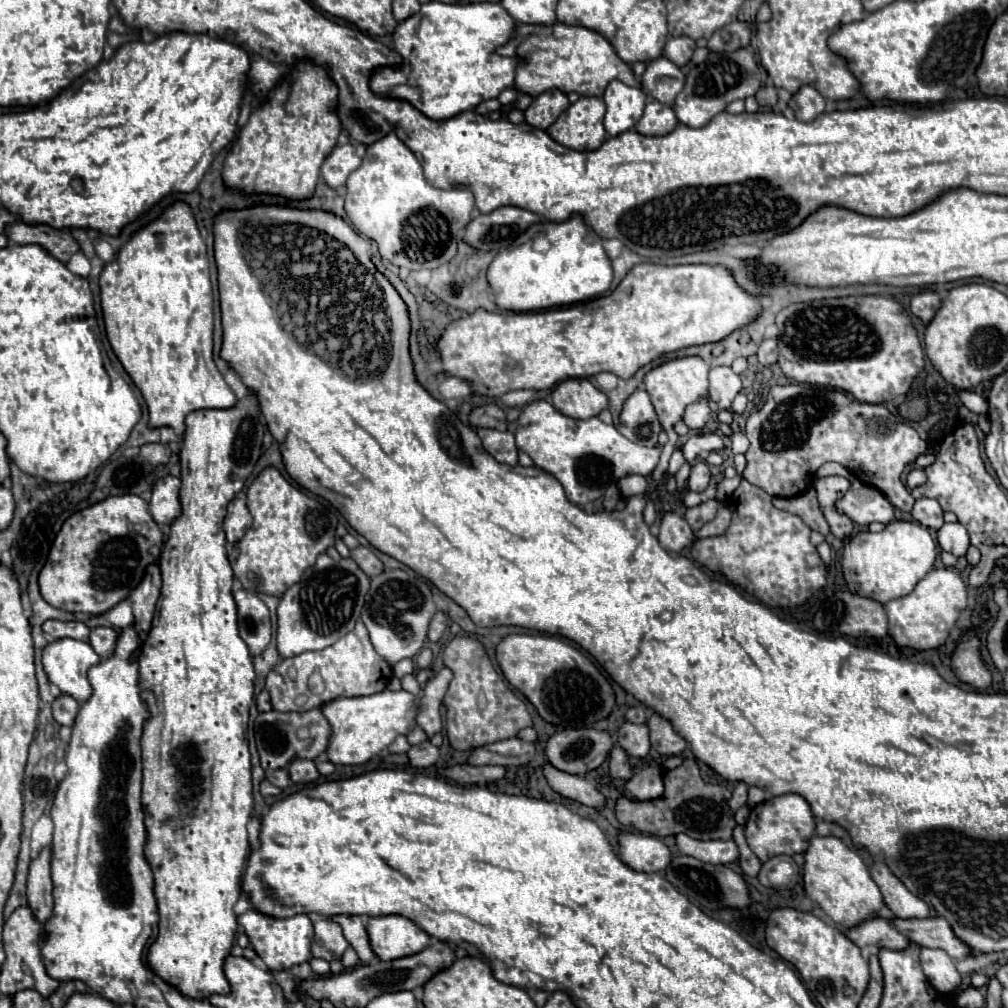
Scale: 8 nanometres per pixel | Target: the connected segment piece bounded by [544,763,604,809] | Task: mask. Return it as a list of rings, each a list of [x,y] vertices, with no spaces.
[[[550,763],[544,765],[544,775],[546,775],[550,787],[554,791],[558,791],[560,795],[570,797],[578,803],[596,807],[596,809],[604,807],[602,793],[590,781],[586,781],[582,777],[576,777],[576,775],[570,775],[570,773],[564,773],[564,771],[558,771]]]

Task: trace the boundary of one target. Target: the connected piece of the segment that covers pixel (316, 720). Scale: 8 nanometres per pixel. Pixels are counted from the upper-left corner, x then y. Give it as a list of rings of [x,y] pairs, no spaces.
[[[310,709],[306,713],[268,711],[258,715],[254,723],[254,735],[256,735],[262,769],[276,771],[288,767],[294,759],[316,759],[320,753],[324,753],[330,737],[330,725],[320,709]]]

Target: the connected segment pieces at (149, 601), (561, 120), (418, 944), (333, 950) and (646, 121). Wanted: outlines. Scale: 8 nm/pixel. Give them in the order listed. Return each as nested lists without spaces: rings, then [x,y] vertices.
[[[152,563],[148,565],[140,585],[130,593],[130,603],[134,609],[134,627],[142,641],[148,637],[152,617],[156,611],[156,601],[160,597],[160,587],[162,587],[160,569],[156,563]]]
[[[580,97],[548,127],[548,135],[568,149],[598,149],[606,139],[604,111],[600,97]]]
[[[402,915],[372,917],[366,925],[370,947],[380,961],[392,961],[420,953],[428,947],[430,937]]]
[[[320,919],[314,923],[314,931],[316,935],[312,939],[312,957],[324,959],[324,961],[342,957],[348,943],[338,923],[332,923],[330,919]]]
[[[652,101],[644,109],[644,117],[636,123],[636,131],[640,135],[668,135],[678,125],[678,119],[672,111],[672,107],[662,105],[658,101]]]

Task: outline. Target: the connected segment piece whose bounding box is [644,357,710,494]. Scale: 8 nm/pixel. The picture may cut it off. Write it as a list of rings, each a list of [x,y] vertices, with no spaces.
[[[686,357],[686,359],[674,359],[668,361],[656,369],[652,369],[646,377],[644,377],[644,387],[652,399],[654,409],[658,411],[658,419],[664,427],[664,431],[668,433],[668,442],[662,447],[660,461],[654,471],[651,473],[652,483],[647,492],[651,494],[656,486],[661,483],[667,471],[668,464],[672,453],[675,451],[675,444],[678,435],[674,431],[674,425],[682,419],[684,411],[688,405],[696,403],[702,397],[708,397],[708,371],[710,367],[700,359],[700,357]]]

